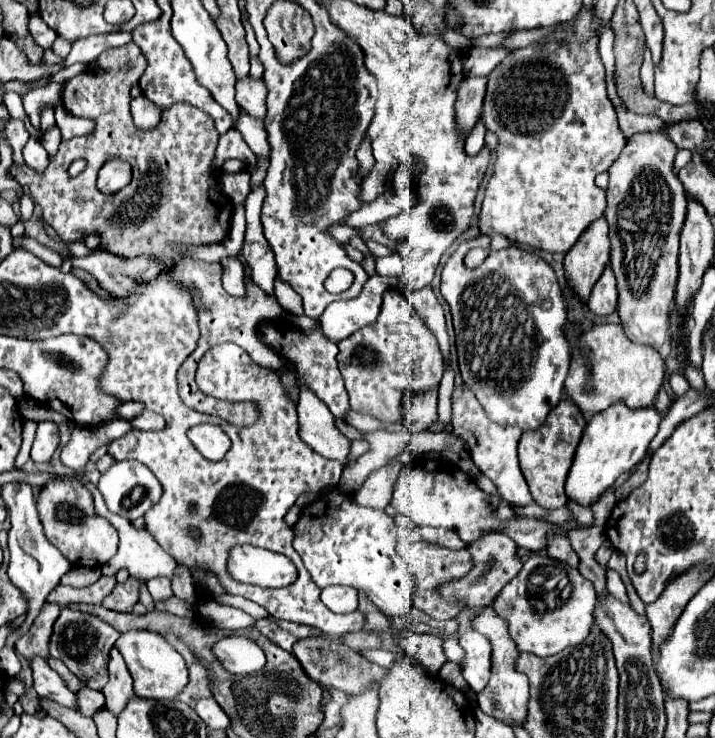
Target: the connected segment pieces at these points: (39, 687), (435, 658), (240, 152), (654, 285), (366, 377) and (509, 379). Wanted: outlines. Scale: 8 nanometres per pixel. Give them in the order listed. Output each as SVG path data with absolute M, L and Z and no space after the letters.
M33 657L31 659L31 671L33 671L33 681L35 681L35 691L39 697L53 699L59 705L75 709L75 693L67 689L63 679L49 667L47 659L43 657Z
M415 633L413 637L407 639L397 639L399 647L409 653L419 665L427 667L431 675L439 675L441 667L447 663L447 657L443 653L443 639L439 635L429 635L429 633Z
M231 129L225 135L221 135L221 141L219 141L219 147L217 147L217 155L215 155L215 159L217 159L215 165L219 167L219 165L223 165L225 159L231 159L231 157L241 159L245 163L245 167L247 167L249 173L257 167L255 153L243 141L243 135L237 129Z
M661 131L633 135L609 169L607 207L603 213L609 225L611 269L617 277L623 331L627 339L653 347L663 359L673 347L669 309L679 275L679 231L685 221L685 193L673 171L677 151Z
M389 289L383 295L383 305L377 321L369 327L355 331L351 337L339 341L337 347L337 361L345 379L351 409L357 413L373 415L381 421L401 421L401 397L405 387L413 383L415 365L417 391L439 385L443 375L443 355L439 351L435 335L415 313L413 305L409 305L407 299L395 289Z
M479 235L477 239L461 243L441 273L441 295L451 307L459 369L463 381L477 395L487 417L499 425L517 425L523 431L533 431L543 425L549 411L561 401L563 381L569 371L571 347L565 337L567 313L563 303L563 293L557 283L555 271L535 253L523 251L519 247L507 247L501 251L491 251L487 259L475 267L465 267L463 259L467 251L475 247L489 247L489 237Z

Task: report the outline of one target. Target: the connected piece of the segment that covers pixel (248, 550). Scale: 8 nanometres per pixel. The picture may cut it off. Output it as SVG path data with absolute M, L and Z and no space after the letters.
M235 545L229 551L227 571L239 583L267 587L287 587L297 577L291 559L253 545Z

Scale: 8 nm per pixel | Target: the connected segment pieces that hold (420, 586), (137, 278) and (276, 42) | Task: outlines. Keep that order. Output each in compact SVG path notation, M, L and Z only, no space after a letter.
M417 541L417 543L401 543L397 547L397 551L401 555L405 555L405 559L409 559L409 571L413 575L413 607L417 607L419 611L423 611L425 615L429 615L431 619L455 619L457 613L463 609L463 603L455 603L455 601L445 601L439 593L441 585L455 581L455 579L463 579L463 575L467 575L473 567L473 559L469 555L467 549L445 549L441 545L435 543L427 543L427 541Z
M95 251L87 257L69 257L73 267L81 267L95 275L103 289L115 297L127 297L137 285L147 283L159 275L159 263L147 257L123 259L105 251Z
M275 1L271 5L271 9L267 11L263 25L269 35L269 41L275 47L277 59L283 61L285 65L291 65L291 61L297 61L299 57L303 57L307 53L307 49L311 49L311 37L315 33L313 21L311 21L311 15L305 9L301 9L297 3Z

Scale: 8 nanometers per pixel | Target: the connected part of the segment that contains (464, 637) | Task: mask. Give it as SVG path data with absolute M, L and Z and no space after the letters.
M473 629L459 633L459 645L465 651L465 657L461 661L463 679L473 691L479 693L487 685L491 675L491 645L487 637Z

